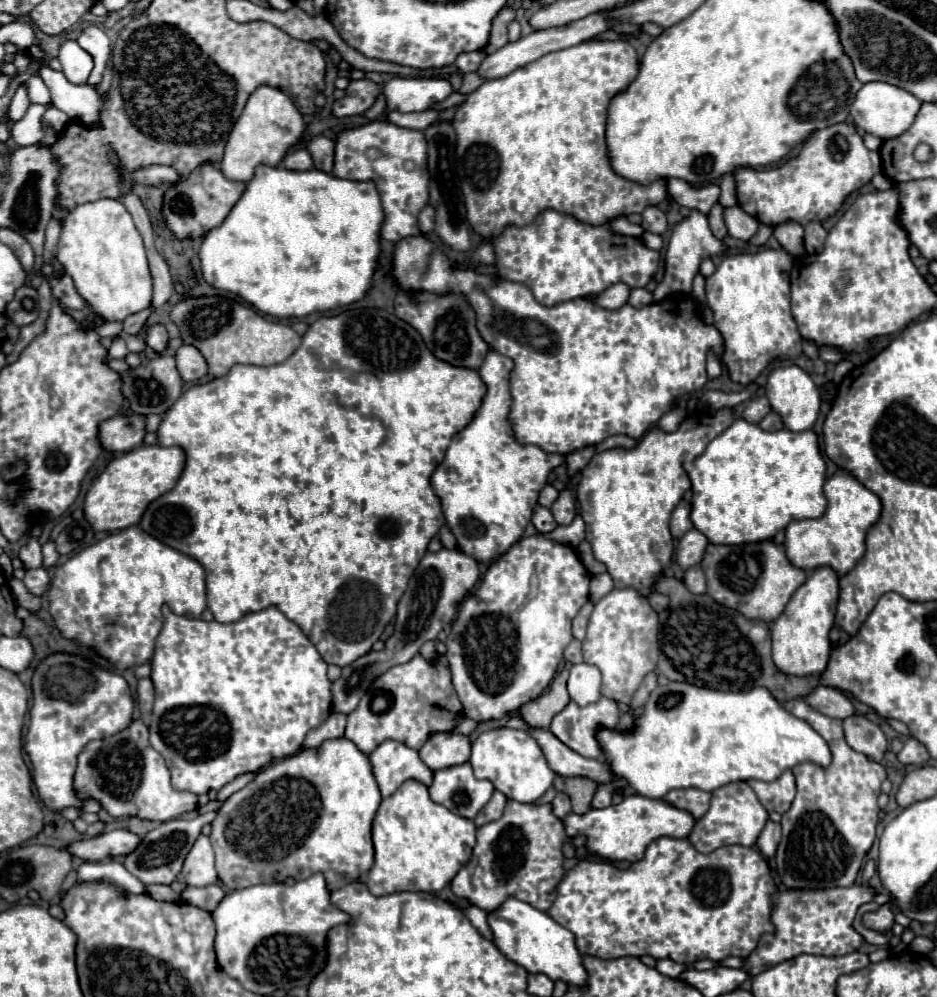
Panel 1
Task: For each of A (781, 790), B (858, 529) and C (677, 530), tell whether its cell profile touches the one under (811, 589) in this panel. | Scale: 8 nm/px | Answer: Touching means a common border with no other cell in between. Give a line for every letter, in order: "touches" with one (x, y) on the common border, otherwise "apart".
A: apart
B: touches (826, 566)
C: apart

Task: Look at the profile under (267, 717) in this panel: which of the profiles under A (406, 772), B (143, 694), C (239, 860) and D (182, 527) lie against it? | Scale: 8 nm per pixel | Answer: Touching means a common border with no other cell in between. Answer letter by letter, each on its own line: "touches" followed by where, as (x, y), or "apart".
A: apart
B: touches (153, 696)
C: touches (279, 759)
D: touches (286, 618)

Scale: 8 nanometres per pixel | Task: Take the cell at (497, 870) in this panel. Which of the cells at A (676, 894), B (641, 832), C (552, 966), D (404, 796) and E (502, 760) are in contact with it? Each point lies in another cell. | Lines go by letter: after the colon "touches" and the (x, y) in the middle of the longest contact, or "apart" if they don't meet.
A: touches (554, 891)
B: touches (564, 829)
C: touches (520, 900)
D: touches (469, 858)
E: touches (520, 801)

